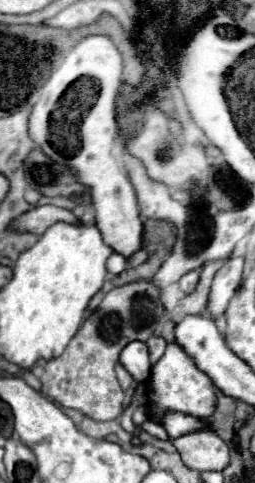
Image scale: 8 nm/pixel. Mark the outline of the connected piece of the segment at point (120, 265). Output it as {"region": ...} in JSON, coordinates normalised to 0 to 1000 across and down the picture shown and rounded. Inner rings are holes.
{"region":[[[435,526],[435,534],[420,538],[420,559],[435,563],[435,567],[467,567],[467,563],[482,563],[498,555],[498,534],[482,534],[475,526]]]}

